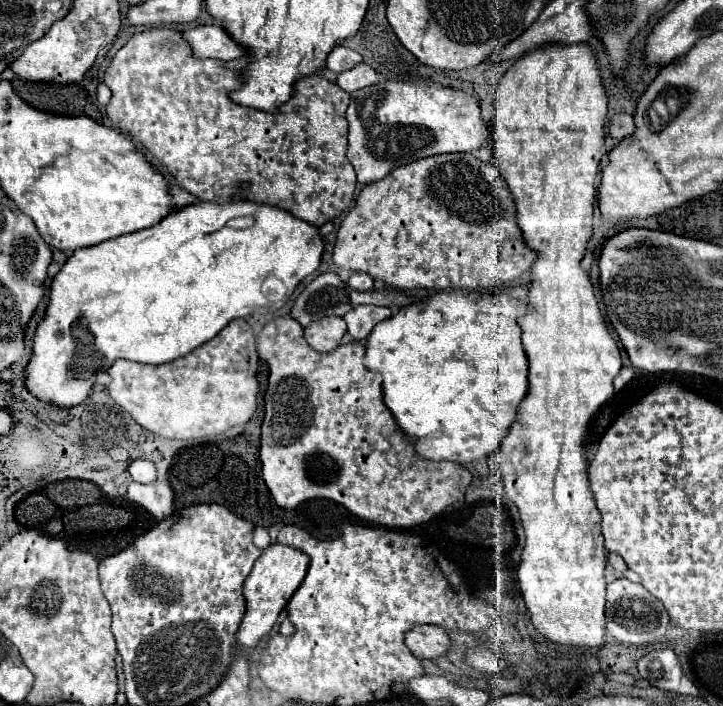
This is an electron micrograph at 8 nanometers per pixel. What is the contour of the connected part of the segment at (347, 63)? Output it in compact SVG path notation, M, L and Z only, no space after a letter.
M335 45L333 51L327 55L325 65L327 65L327 69L331 69L335 73L341 73L345 69L351 69L359 61L361 61L361 55L359 53L355 53L353 49L347 49L343 45Z

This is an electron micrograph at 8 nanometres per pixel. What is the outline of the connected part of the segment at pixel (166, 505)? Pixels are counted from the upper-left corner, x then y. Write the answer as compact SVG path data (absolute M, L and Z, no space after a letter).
M155 481L155 485L141 485L141 483L129 483L127 499L143 507L153 519L163 521L173 513L175 505L175 493L171 485Z

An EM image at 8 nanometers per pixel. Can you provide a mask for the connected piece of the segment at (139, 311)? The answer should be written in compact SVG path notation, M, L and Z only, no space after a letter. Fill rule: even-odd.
M247 199L223 205L185 205L173 209L153 227L77 249L51 283L47 315L35 331L33 357L27 365L27 389L41 401L73 407L91 391L95 373L105 371L115 359L147 365L175 361L207 343L237 317L281 309L295 287L317 271L323 249L325 241L317 225L277 205Z

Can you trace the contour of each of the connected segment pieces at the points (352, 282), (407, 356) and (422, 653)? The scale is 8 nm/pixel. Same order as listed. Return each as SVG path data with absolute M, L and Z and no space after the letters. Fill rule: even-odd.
M353 273L349 277L347 285L357 289L357 291L371 291L373 289L373 279L369 275L365 275L365 273Z
M439 291L435 295L429 295L417 303L411 303L407 307L401 307L397 315L389 317L387 321L379 323L373 327L373 331L369 333L365 347L365 367L373 373L379 373L383 377L383 401L385 407L391 411L395 423L399 425L399 429L405 433L407 439L411 439L411 449L427 461L455 461L459 465L467 465L473 463L477 459L487 459L493 453L499 450L503 437L507 435L511 423L517 419L517 407L519 403L525 399L527 391L529 391L529 363L527 363L527 355L521 347L521 327L517 323L517 319L521 315L527 315L531 311L529 303L519 301L511 295L497 295L497 293L479 293L479 291Z
M413 625L413 629L405 633L405 645L409 645L411 653L419 659L435 659L445 655L449 637L439 625Z

